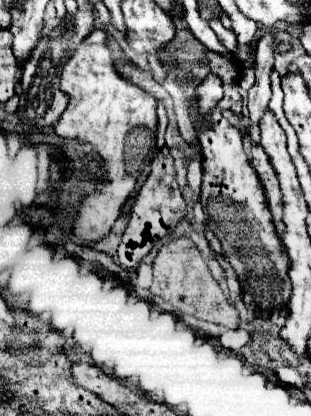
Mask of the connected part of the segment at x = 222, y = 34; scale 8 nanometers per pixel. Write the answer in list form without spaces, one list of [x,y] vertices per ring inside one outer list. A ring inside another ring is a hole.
[[[216,19],[212,20],[209,25],[216,33],[221,44],[233,53],[237,47],[237,38],[234,32],[225,29],[222,23]]]

